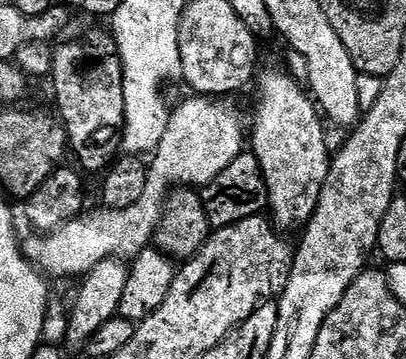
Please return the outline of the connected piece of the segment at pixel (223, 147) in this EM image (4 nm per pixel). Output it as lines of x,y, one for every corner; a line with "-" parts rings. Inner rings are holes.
189,96
186,102
172,107
167,132
163,132
163,140
157,145
157,149
152,155
154,158
149,166
149,183
143,196
139,196
139,200
135,204
122,210
108,208
90,210
89,208
78,214
76,218
71,218
61,226
55,227
49,233
30,233
30,238
26,242
24,239
20,243
21,252
25,255
26,260
32,262
38,270
46,275
54,274
57,278
75,277
74,279
76,279
78,276
88,274
95,268
95,264
99,264
107,257
118,254
125,260
136,258
139,252
143,252
154,241
157,225
161,223
163,199
170,193
171,188
178,184
185,188
204,188
211,180
215,180
215,176
219,176
219,172
223,172
223,168
227,168
227,164
231,164
231,160
235,160
243,153
241,126
237,123
236,116
231,111
216,106
213,102
216,101
209,96

